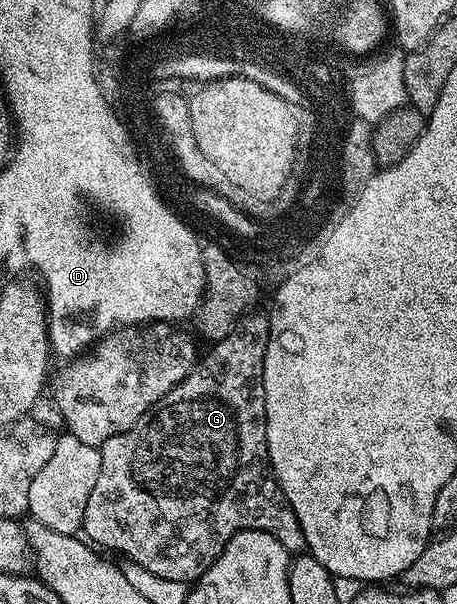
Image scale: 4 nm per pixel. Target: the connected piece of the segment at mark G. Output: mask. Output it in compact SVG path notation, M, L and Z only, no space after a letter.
M259 311L240 316L235 329L223 340L214 341L208 347L211 349L207 357L204 360L202 357L146 418L101 445L101 474L97 474L97 486L93 486L93 494L89 494L81 529L92 545L120 552L120 557L132 560L149 570L149 574L157 574L157 578L169 578L186 585L200 580L229 538L241 530L252 528L273 534L292 554L306 549L301 522L297 522L297 514L293 514L285 494L279 489L267 458L263 363L271 322L266 311Z

